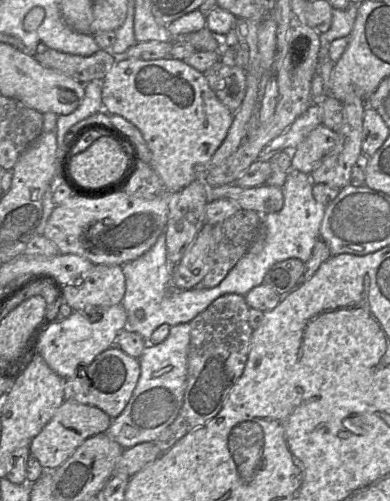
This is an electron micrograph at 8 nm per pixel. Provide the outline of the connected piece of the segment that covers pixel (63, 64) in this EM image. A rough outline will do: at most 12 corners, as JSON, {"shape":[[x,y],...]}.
{"shape":[[40,44],[35,58],[81,84],[103,80],[108,50],[78,56]]}

